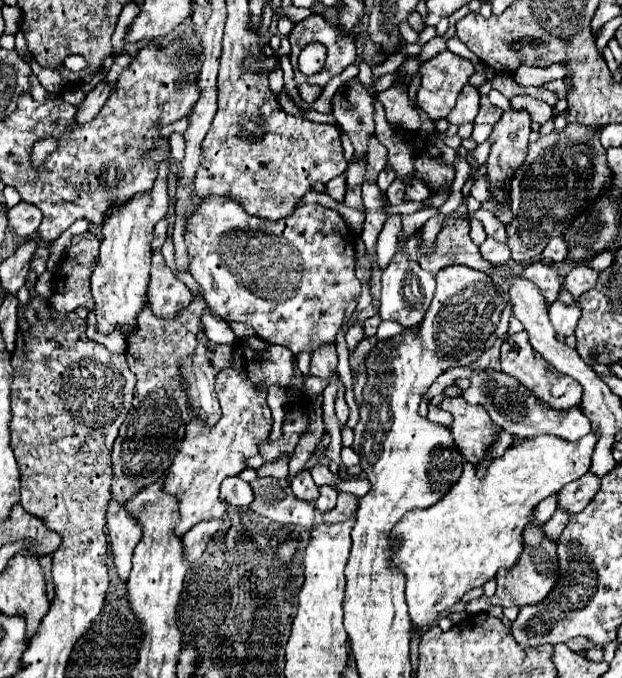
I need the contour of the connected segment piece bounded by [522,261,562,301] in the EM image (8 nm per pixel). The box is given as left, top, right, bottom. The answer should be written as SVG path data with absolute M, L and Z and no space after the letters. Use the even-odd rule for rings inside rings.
M536 261L530 263L526 267L526 271L522 273L522 277L530 279L532 283L536 283L540 287L540 291L544 295L548 295L548 301L556 301L558 299L558 291L560 291L560 283L562 283L562 275L556 267L544 263L544 261ZM554 291L554 299L550 297L550 293Z

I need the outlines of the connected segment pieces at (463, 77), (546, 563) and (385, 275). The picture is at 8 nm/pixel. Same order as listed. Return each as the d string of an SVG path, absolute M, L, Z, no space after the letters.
M442 51L420 67L420 87L416 103L426 115L448 115L462 87L474 73L472 61Z
M528 525L524 529L524 551L522 551L518 563L510 571L508 569L498 571L496 583L498 583L498 591L492 597L492 601L494 601L494 605L500 605L500 607L534 605L548 597L548 593L558 583L558 557L556 557L556 543L544 535L542 527Z
M398 243L398 253L392 263L382 271L382 305L380 305L380 319L384 321L398 321L404 329L416 331L418 323L422 323L432 297L434 297L434 273L422 271L416 261L408 261L402 255L404 243Z

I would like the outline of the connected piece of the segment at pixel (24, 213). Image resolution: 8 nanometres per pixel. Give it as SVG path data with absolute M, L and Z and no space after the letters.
M20 201L16 207L8 209L8 227L14 229L16 235L20 237L32 237L40 223L42 223L42 213L38 211L38 207L26 201Z

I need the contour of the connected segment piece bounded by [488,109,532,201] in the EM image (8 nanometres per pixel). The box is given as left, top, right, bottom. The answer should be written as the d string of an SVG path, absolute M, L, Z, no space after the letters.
M510 109L504 117L494 125L490 135L492 151L488 157L488 177L492 183L492 197L506 199L508 195L502 191L502 183L506 175L522 165L528 151L528 135L530 135L530 117L526 111Z

